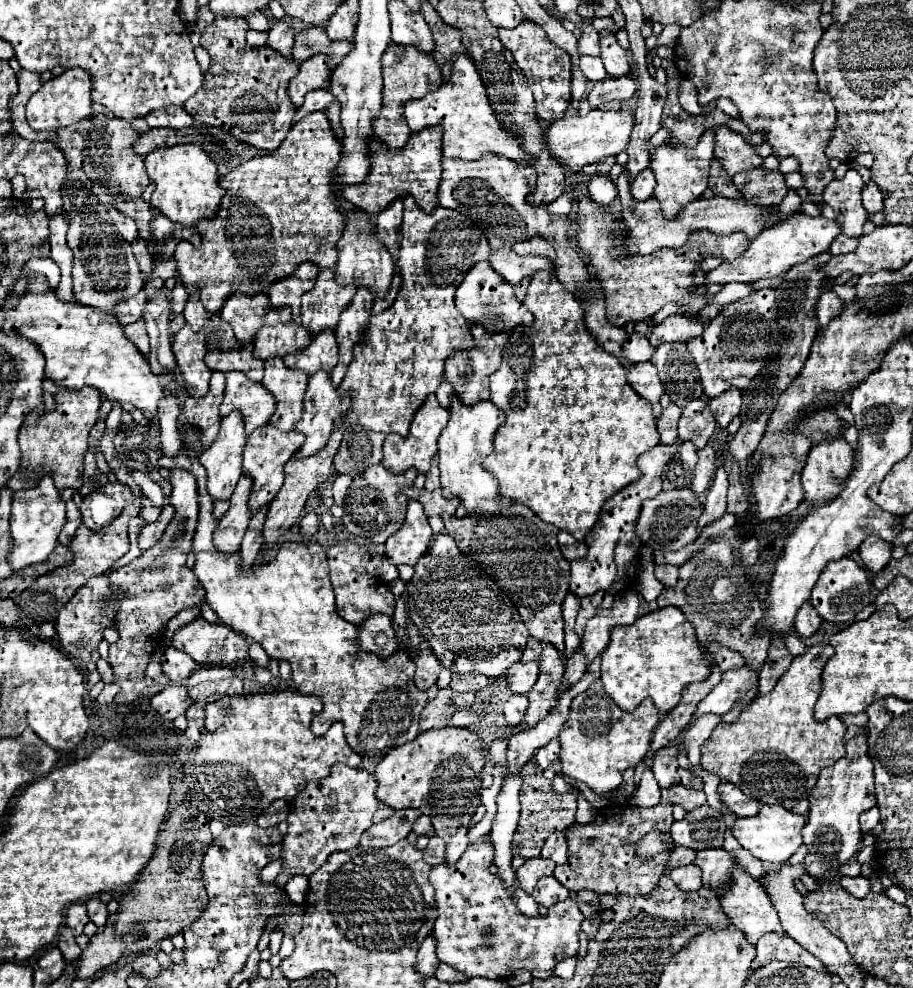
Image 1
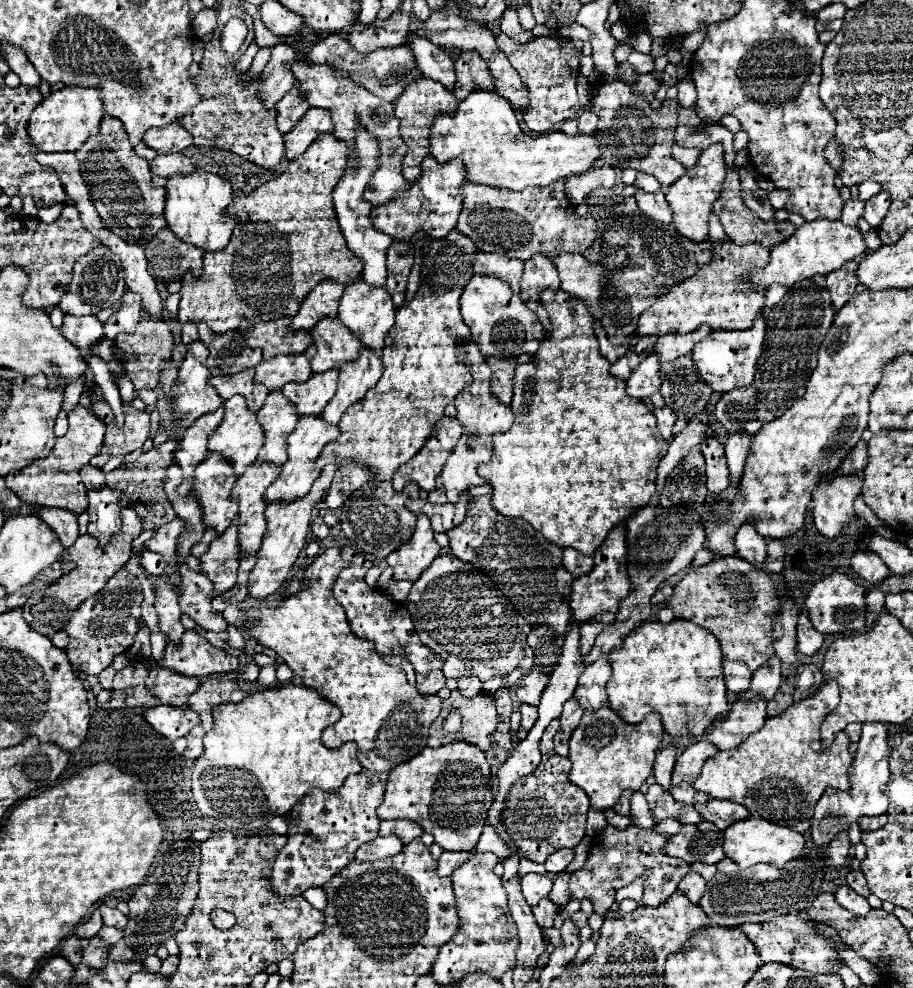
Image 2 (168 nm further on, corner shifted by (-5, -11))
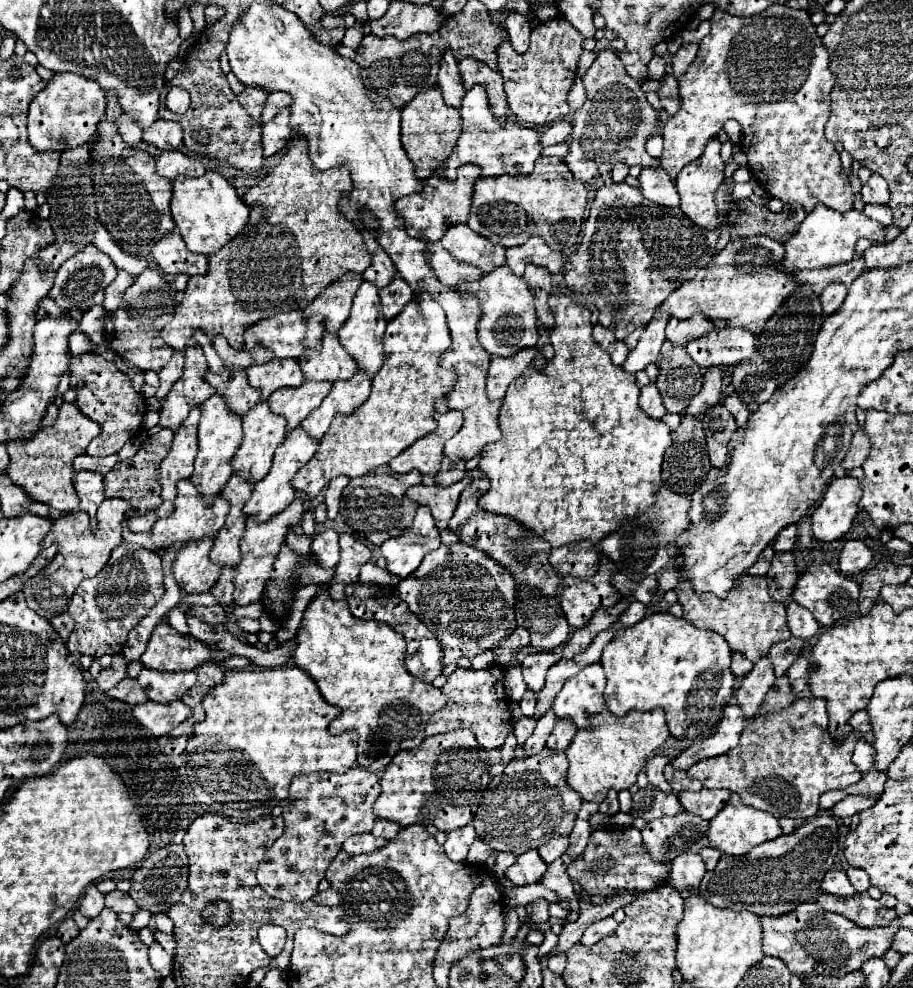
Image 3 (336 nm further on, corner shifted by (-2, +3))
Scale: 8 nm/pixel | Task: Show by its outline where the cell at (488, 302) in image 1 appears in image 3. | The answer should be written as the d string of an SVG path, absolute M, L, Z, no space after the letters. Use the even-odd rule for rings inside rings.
M500 266L490 274L484 274L476 282L462 282L458 284L468 294L474 294L480 300L482 318L478 326L478 338L486 352L492 356L512 356L518 350L532 348L538 342L538 320L534 308L534 294L532 288L508 270L508 266Z

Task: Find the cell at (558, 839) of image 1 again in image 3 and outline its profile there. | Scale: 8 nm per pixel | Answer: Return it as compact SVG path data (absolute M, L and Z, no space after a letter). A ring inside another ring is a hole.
M558 836L558 838L552 838L550 842L546 842L544 846L540 846L538 852L546 864L552 864L558 856L562 856L566 852L566 848L568 848L568 838Z

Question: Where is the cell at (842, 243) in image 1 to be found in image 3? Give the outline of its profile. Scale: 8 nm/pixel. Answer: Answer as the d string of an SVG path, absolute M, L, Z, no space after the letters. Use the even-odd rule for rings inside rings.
M830 284L824 288L822 296L820 296L820 302L822 302L822 316L826 318L828 314L834 314L840 304L844 302L846 298L846 292L848 292L848 286L846 284Z

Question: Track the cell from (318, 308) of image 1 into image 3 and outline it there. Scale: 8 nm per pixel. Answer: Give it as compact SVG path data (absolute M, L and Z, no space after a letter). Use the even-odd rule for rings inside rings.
M334 334L324 336L322 350L306 350L298 364L306 380L326 380L332 384L352 378L358 370L354 358L340 346Z

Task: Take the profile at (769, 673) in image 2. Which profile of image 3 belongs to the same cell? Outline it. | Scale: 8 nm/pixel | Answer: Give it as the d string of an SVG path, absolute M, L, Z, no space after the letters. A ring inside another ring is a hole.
M788 638L776 646L772 646L770 654L768 654L768 660L774 664L774 670L776 670L776 676L784 676L786 670L794 664L794 660L798 658L800 650L804 648L804 640L802 638Z

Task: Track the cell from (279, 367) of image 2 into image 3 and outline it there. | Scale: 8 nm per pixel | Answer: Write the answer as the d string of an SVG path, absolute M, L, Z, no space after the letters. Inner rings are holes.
M274 358L268 364L254 364L246 370L248 384L262 392L260 402L264 402L278 388L296 388L304 382L302 370L296 360L278 360Z

